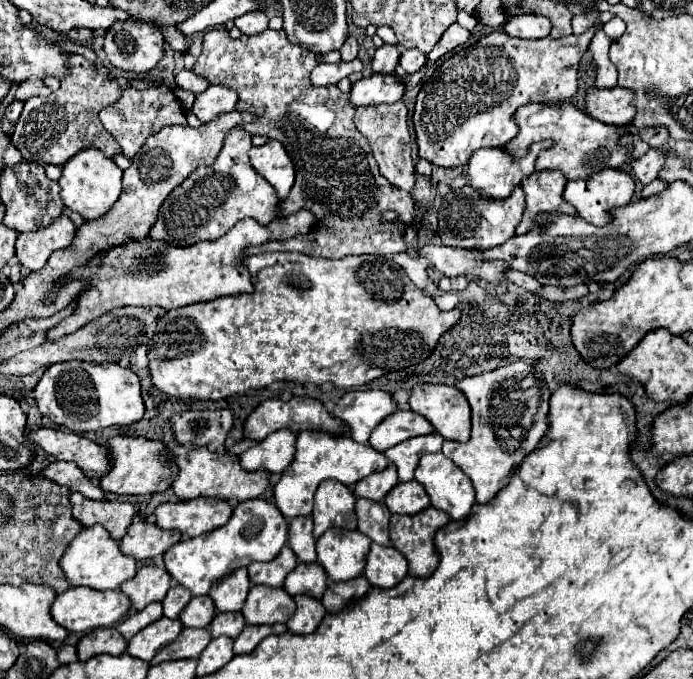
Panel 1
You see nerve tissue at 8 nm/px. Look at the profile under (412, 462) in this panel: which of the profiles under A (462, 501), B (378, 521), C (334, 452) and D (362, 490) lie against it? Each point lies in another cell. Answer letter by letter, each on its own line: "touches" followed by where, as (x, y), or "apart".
A: touches (422, 458)
B: apart
C: touches (387, 457)
D: touches (396, 471)

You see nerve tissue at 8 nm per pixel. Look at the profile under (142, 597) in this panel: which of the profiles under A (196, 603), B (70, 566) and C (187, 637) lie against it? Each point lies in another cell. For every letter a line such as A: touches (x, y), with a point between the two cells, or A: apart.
A: apart
B: touches (129, 578)
C: apart

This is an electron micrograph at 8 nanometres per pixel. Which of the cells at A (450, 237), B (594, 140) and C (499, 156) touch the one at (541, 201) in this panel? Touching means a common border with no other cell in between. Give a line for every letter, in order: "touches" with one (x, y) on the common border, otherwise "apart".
A: touches (523, 209)
B: touches (553, 169)
C: touches (526, 178)

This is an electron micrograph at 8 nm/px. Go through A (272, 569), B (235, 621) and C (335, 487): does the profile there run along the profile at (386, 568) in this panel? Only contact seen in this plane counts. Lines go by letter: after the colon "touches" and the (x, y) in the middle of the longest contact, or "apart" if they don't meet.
A: apart
B: apart
C: apart

